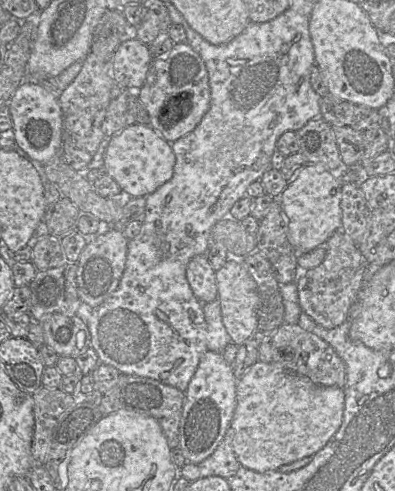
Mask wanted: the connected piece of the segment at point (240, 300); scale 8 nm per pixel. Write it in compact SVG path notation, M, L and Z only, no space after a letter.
M229 258L216 271L216 282L223 324L231 338L231 341L222 353L226 362L233 365L238 347L252 336L257 327L259 295L256 283L244 264L244 259L243 261L236 261Z

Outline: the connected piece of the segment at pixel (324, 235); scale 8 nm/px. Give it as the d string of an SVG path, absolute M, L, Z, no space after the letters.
M306 164L288 182L279 201L288 222L288 240L298 258L326 243L342 227L342 184L338 174L323 165Z

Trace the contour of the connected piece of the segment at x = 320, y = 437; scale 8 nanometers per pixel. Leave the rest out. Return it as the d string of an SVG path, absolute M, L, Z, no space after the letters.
M258 360L252 364L238 381L236 392L236 405L230 423L233 429L232 448L240 465L256 472L277 470L282 465L314 456L328 443L343 421L343 388L315 384L276 363Z

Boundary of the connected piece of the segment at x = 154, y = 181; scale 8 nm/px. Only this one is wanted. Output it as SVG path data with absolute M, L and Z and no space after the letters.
M134 123L114 134L107 146L102 168L120 186L123 192L132 197L147 197L169 181L174 173L176 157L171 143L165 140L151 125Z

